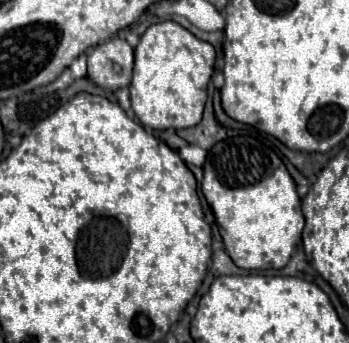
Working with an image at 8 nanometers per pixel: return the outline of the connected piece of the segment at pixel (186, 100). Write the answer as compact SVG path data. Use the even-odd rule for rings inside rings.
M176 22L150 26L136 46L134 78L130 82L132 110L140 124L152 130L196 126L206 104L206 88L214 72L214 56L212 44L198 40Z

